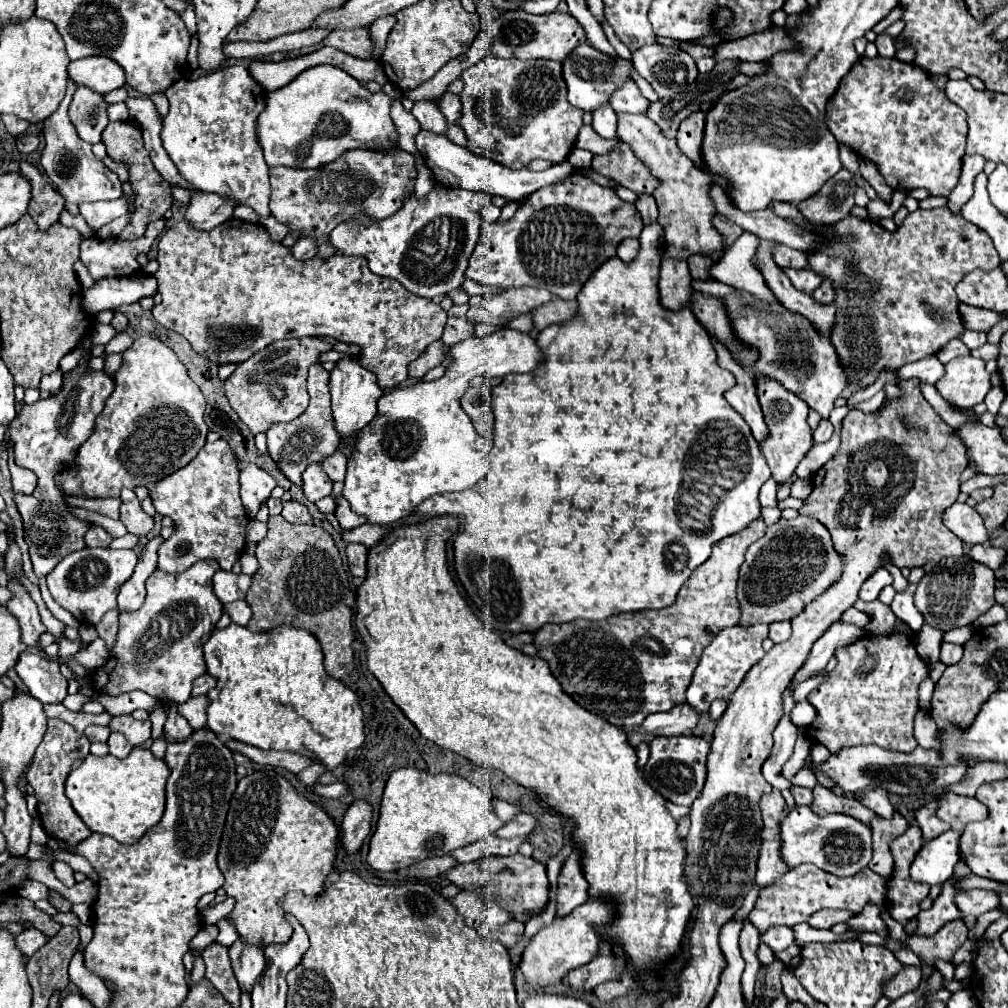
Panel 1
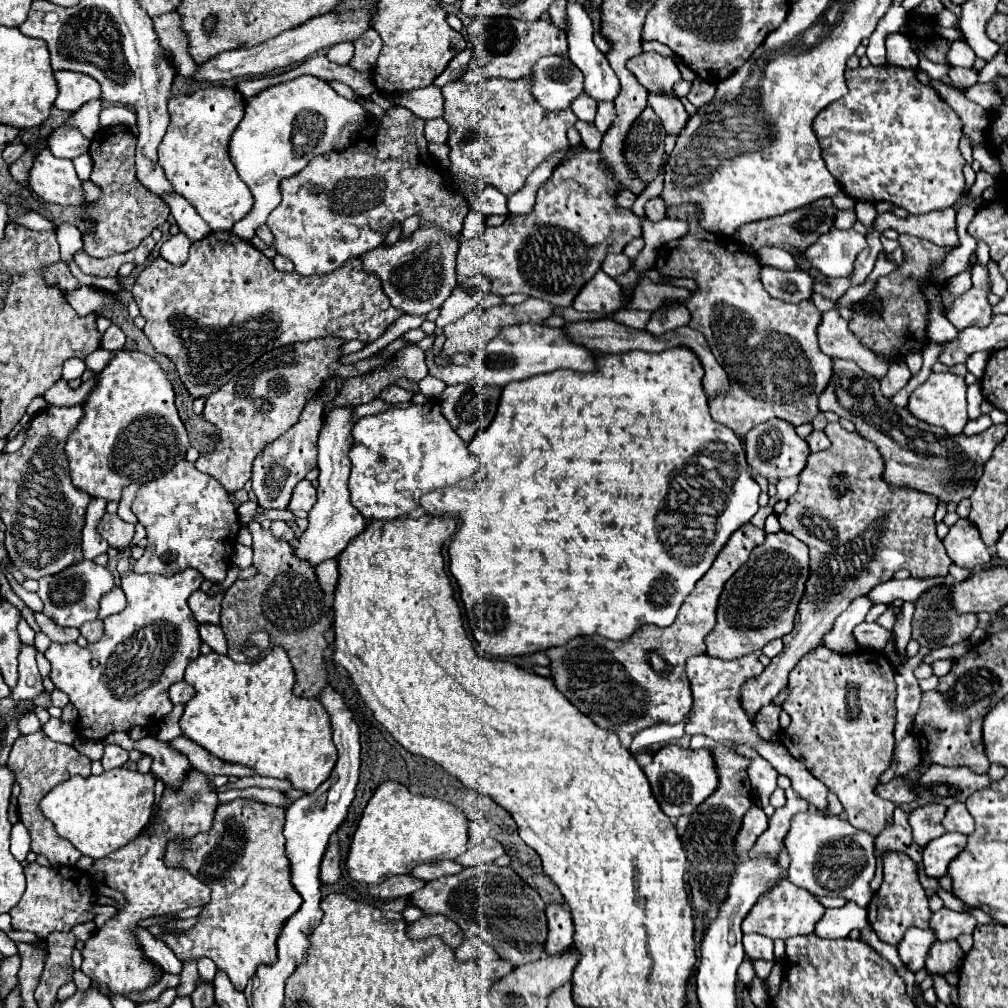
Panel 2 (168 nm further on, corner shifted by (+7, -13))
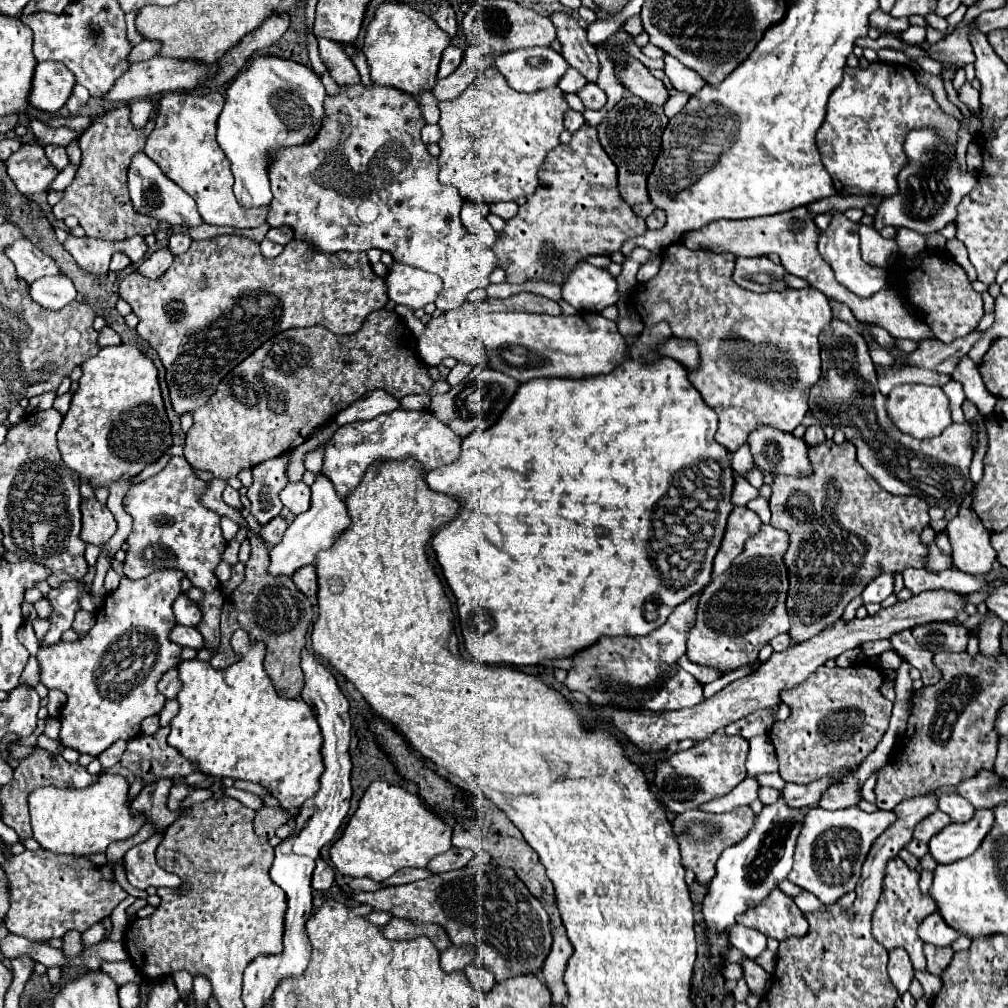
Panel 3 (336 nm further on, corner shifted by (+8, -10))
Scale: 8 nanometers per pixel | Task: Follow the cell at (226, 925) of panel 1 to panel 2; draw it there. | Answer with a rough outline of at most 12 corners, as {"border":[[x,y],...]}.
{"border":[[209,958],[197,960],[197,972],[203,982],[211,984],[217,966]]}

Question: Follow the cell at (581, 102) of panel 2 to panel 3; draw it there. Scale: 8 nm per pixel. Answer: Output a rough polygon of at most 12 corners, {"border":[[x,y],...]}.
{"border":[[568,69],[560,79],[560,89],[564,93],[578,93],[588,81]]}

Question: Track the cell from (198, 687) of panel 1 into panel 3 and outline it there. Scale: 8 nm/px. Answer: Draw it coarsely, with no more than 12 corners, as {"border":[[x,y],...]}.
{"border":[[176,669],[162,677],[158,691],[166,699],[176,699],[182,681]]}

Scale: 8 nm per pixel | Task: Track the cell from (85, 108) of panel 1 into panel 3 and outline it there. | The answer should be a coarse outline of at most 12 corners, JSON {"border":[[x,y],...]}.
{"border":[[46,145],[48,159],[58,169],[70,163],[66,149],[60,145]]}

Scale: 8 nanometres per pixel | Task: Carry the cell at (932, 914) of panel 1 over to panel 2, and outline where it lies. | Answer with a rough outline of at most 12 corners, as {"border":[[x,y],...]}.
{"border":[[909,928],[897,944],[901,962],[919,972],[925,966],[933,930]]}

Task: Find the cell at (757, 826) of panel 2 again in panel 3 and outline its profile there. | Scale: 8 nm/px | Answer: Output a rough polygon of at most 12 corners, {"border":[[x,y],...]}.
{"border":[[748,805],[722,815],[698,809],[672,821],[682,865],[698,883],[720,853],[752,831]]}

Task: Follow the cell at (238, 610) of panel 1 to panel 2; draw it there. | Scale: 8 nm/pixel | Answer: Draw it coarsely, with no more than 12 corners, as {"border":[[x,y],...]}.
{"border":[[199,624],[199,636],[217,654],[227,654],[221,626]]}

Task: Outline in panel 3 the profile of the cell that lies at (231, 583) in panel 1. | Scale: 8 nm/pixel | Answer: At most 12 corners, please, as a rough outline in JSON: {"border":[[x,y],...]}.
{"border":[[186,593],[176,599],[180,625],[196,627],[202,621],[200,605]]}

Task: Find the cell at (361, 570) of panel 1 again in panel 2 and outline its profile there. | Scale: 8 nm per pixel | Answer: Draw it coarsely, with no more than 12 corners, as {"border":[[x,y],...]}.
{"border":[[337,560],[317,564],[317,582],[325,594],[333,594]]}

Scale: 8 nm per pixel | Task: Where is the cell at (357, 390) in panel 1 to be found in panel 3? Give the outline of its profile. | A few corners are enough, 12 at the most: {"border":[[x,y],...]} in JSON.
{"border":[[316,475],[310,509],[272,547],[270,573],[292,575],[352,519],[334,483]]}

